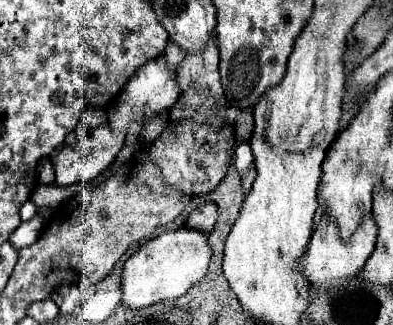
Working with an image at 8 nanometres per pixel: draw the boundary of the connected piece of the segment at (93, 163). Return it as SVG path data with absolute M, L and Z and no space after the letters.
M79 122L75 126L75 130L71 130L67 134L63 144L51 152L51 162L53 162L55 174L57 174L55 186L71 186L75 182L85 182L85 180L97 178L103 170L107 170L111 166L111 162L115 160L117 152L123 146L123 142L125 142L125 136L111 132L109 124L89 128L83 122Z

